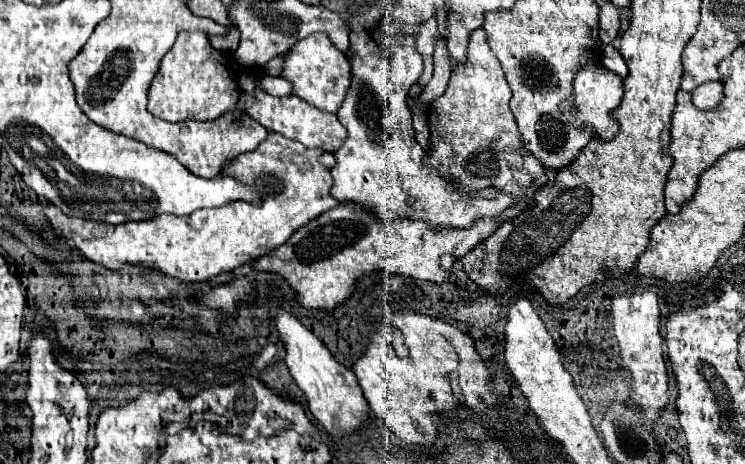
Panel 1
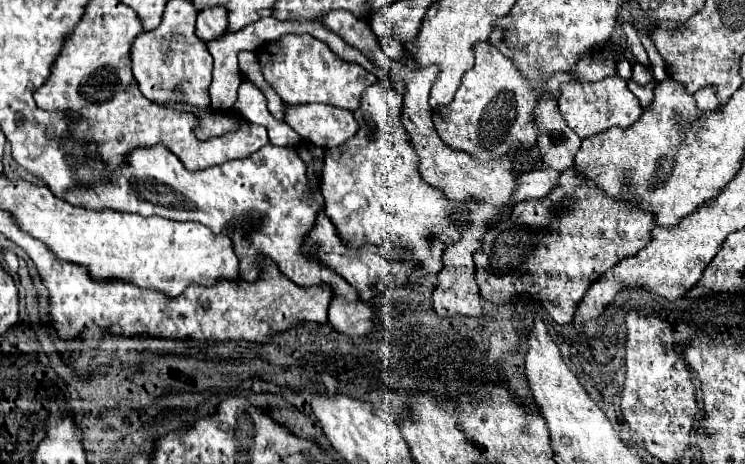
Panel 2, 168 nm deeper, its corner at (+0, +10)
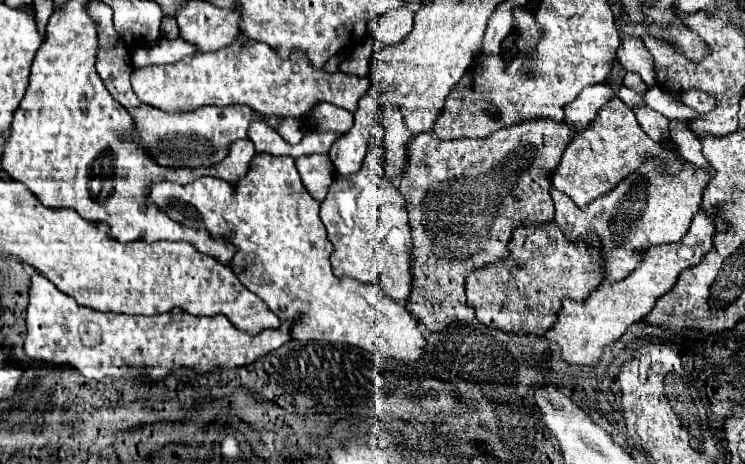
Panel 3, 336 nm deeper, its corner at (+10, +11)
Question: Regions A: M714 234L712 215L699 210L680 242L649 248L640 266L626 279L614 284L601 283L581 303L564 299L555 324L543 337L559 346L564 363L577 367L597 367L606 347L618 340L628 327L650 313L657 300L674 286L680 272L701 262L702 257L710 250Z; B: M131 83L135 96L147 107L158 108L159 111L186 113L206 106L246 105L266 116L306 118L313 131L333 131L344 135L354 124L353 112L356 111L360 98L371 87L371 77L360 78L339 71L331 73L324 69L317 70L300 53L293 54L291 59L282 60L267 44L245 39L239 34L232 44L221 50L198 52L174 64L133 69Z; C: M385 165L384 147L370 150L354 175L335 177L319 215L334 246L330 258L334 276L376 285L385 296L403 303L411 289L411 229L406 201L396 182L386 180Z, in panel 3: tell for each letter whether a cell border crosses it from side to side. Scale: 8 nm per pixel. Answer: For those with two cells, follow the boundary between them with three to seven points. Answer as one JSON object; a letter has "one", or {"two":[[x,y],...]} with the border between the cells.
{"A":"one","B":{"two":[[352,113],[333,103],[320,101],[305,115],[306,117]]},"C":"one"}

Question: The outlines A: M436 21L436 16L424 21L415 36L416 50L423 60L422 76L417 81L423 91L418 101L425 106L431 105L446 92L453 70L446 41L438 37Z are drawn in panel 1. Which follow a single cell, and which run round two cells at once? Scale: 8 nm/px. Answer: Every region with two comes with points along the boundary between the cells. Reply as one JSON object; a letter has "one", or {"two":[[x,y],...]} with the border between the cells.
{"A":{"two":[[438,37],[434,41],[432,53],[432,74],[423,88]]}}

